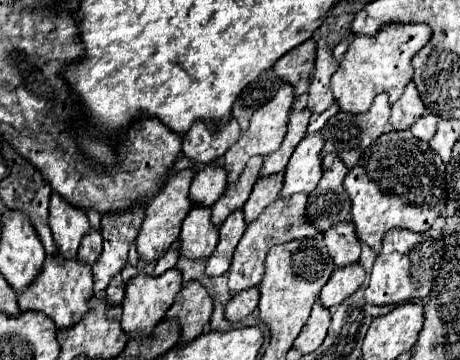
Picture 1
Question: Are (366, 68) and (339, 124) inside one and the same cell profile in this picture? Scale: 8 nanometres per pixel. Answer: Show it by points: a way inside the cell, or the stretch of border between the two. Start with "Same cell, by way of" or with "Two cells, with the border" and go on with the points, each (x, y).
Two cells, with the border (341, 111), (356, 115), (365, 114), (371, 107), (373, 100), (382, 93), (388, 94), (388, 101), (391, 105)

